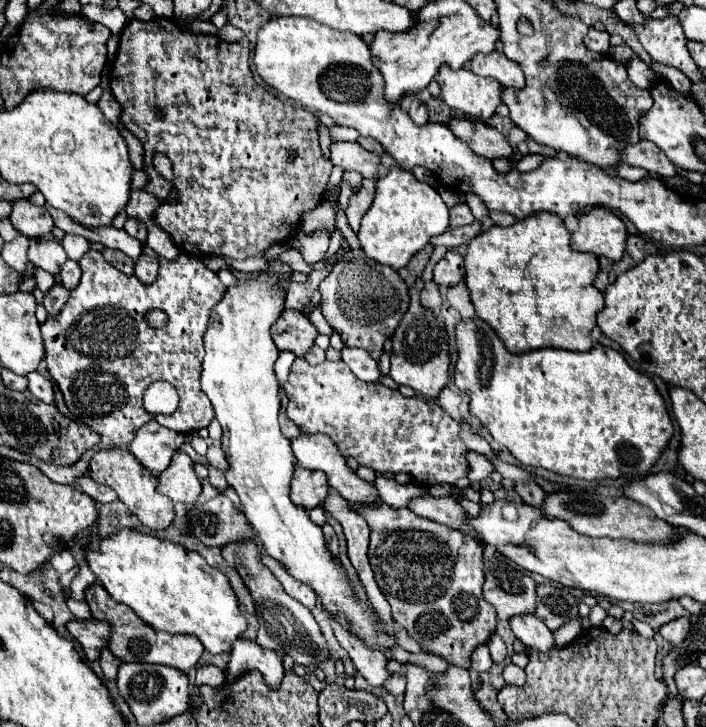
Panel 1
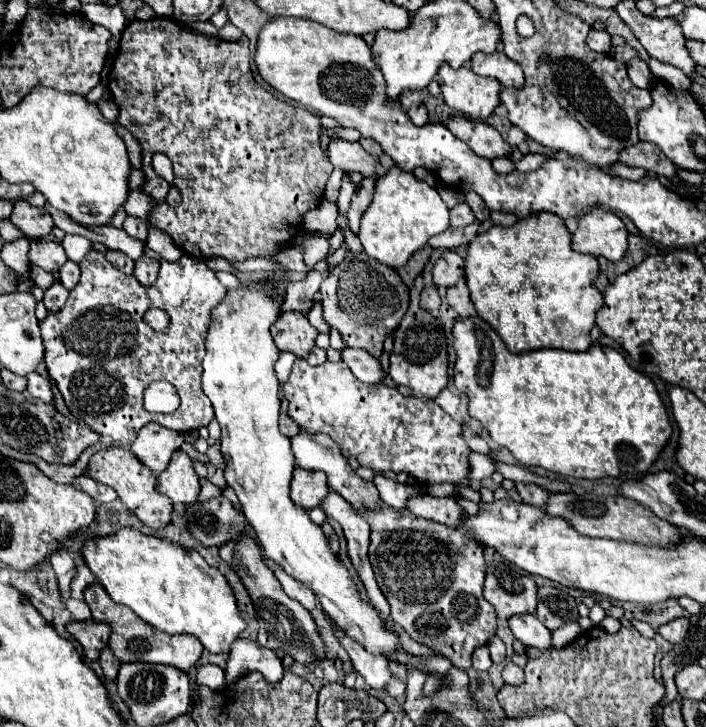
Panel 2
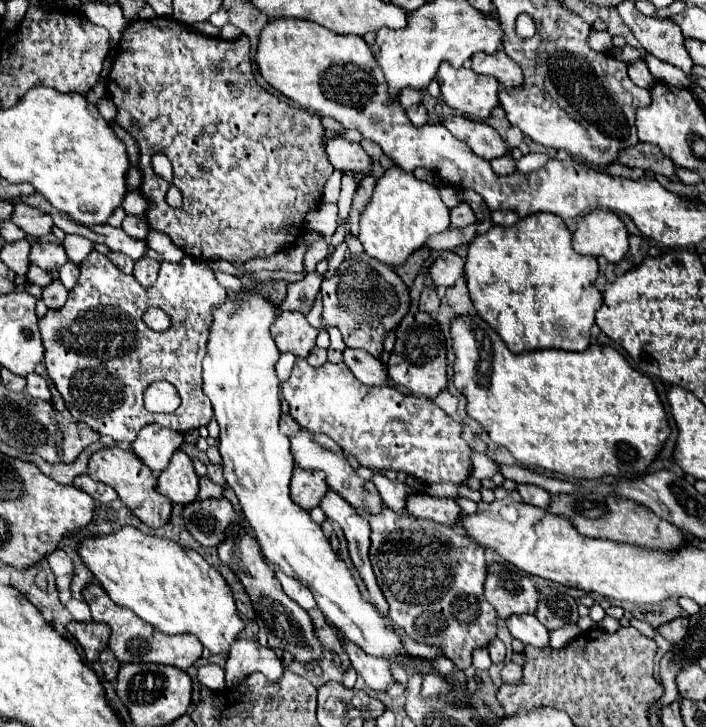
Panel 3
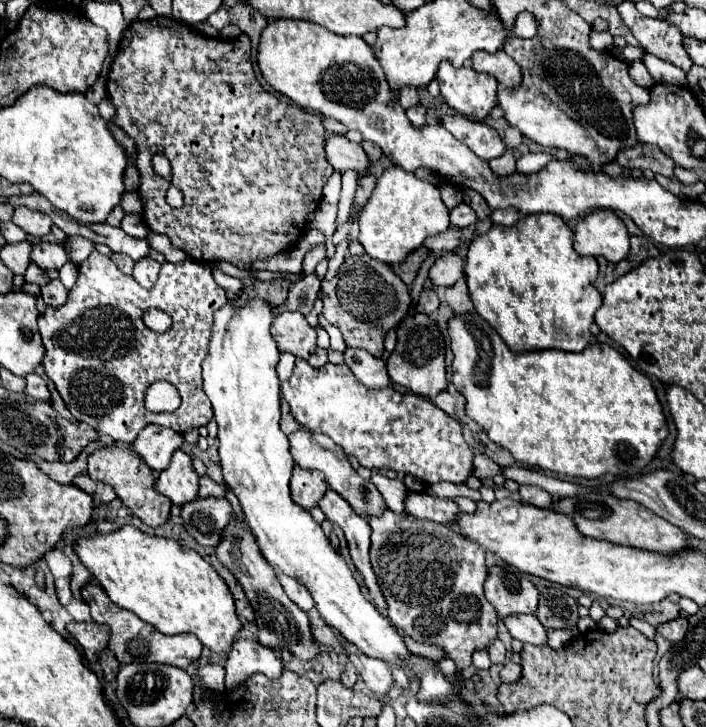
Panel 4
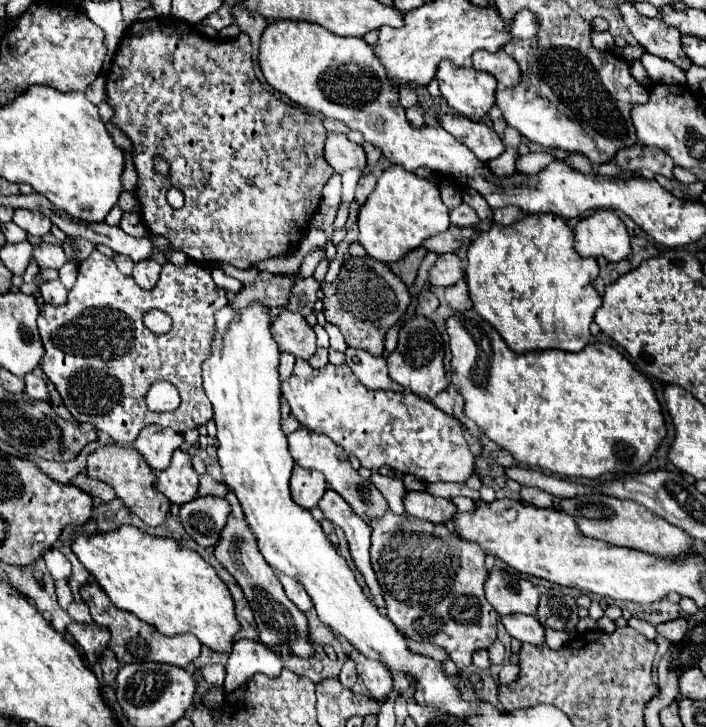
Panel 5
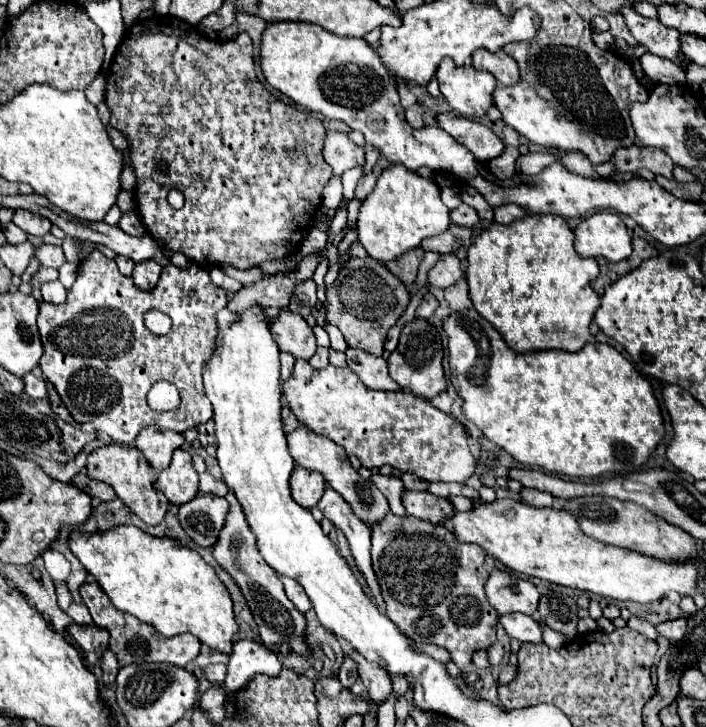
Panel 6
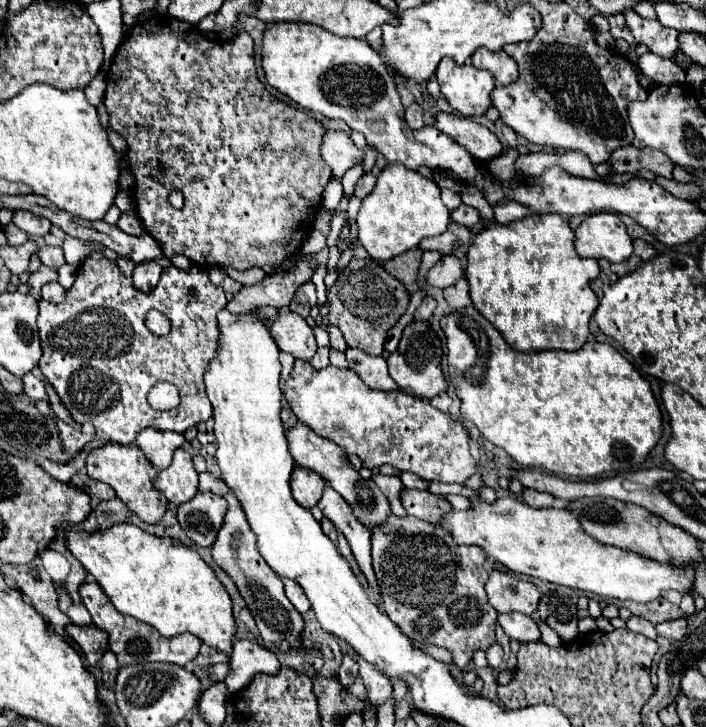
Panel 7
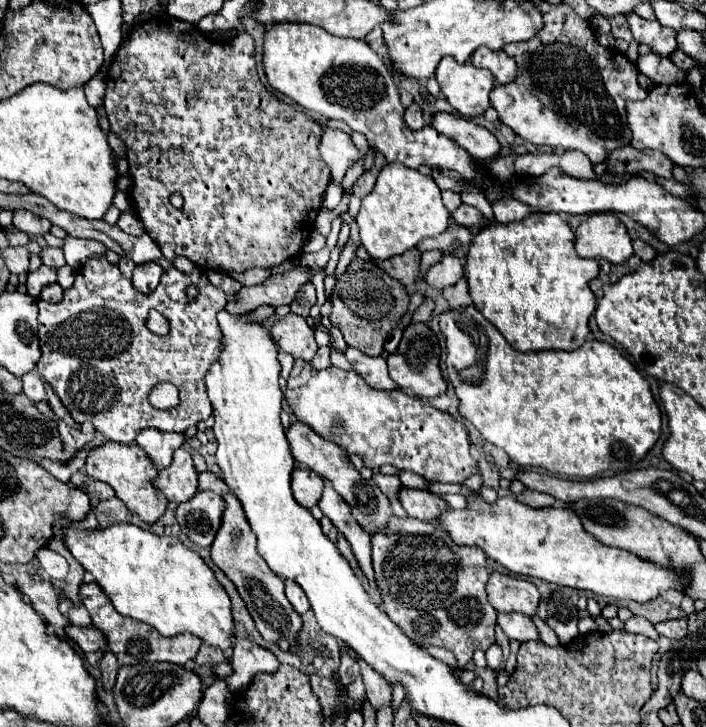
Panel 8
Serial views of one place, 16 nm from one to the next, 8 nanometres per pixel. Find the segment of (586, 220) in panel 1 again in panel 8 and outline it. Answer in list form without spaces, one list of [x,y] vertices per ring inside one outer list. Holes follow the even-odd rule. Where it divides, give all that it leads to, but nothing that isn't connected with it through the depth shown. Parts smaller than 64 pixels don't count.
[[[592,214],[576,228],[576,252],[580,258],[604,258],[620,264],[632,256],[632,238],[618,216]]]

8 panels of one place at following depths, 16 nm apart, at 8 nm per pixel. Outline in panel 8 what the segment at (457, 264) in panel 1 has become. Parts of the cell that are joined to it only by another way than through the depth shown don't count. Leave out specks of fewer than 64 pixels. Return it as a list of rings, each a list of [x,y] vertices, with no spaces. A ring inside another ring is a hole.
[[[444,254],[440,262],[436,262],[428,272],[426,272],[426,284],[434,288],[448,288],[456,284],[464,276],[464,268],[460,258],[454,254]]]

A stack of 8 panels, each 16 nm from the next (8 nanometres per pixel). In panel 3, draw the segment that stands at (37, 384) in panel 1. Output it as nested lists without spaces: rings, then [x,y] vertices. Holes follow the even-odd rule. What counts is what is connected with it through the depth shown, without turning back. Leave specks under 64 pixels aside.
[[[32,372],[26,376],[28,378],[28,386],[26,386],[26,392],[32,396],[32,398],[38,398],[38,400],[44,400],[44,402],[52,402],[52,392],[50,392],[50,384],[44,376]]]

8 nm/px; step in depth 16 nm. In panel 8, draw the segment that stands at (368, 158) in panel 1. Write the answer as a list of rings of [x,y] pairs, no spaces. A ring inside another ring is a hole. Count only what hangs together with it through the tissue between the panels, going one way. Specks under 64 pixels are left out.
[[[324,128],[320,154],[322,160],[332,168],[332,178],[336,182],[342,182],[346,170],[362,158],[362,152],[354,146],[352,138],[346,132],[332,130],[332,128]]]

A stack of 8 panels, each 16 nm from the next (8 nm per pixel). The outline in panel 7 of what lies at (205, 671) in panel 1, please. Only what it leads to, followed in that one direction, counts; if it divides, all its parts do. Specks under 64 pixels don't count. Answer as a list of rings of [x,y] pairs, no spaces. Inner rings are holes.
[[[226,663],[213,664],[208,667],[208,676],[213,682],[224,681],[228,672],[229,666]]]

